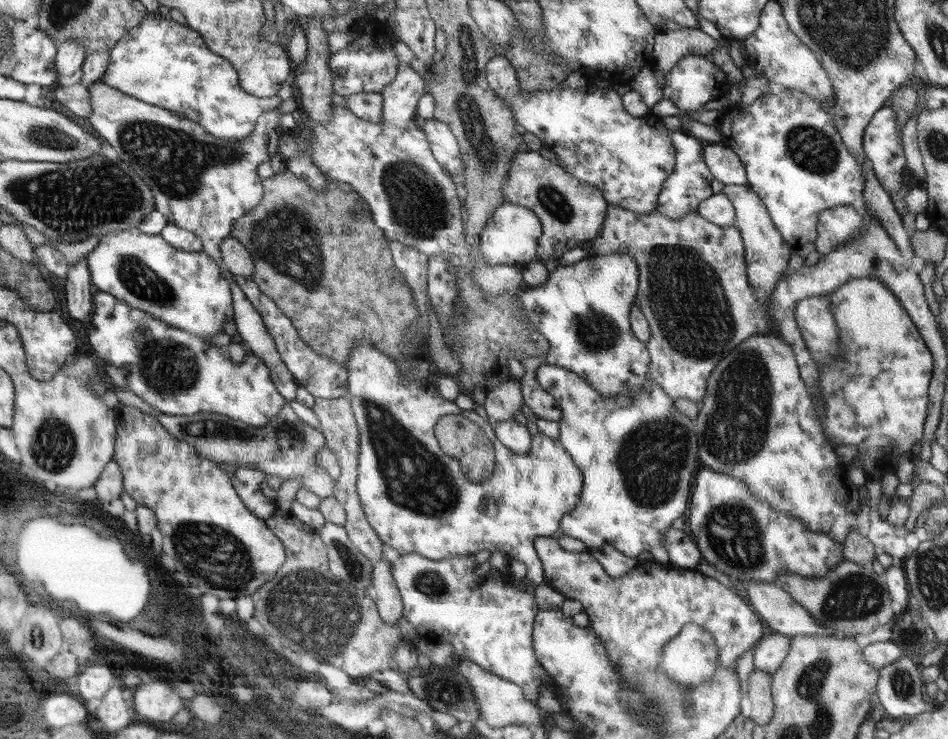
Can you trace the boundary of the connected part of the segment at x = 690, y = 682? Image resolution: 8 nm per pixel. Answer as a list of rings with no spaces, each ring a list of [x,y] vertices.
[[[688,623],[674,639],[665,644],[657,670],[667,674],[672,683],[682,684],[682,687],[700,687],[702,681],[708,681],[709,676],[717,672],[719,659],[720,652],[713,634],[699,624]]]

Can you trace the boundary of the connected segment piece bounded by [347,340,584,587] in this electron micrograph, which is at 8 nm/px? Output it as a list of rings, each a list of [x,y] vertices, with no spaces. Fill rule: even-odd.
[[[362,340],[360,344],[356,344],[351,349],[351,357],[347,362],[347,392],[348,399],[351,402],[357,425],[360,429],[360,450],[359,450],[359,463],[358,463],[358,478],[357,478],[357,493],[366,515],[367,521],[371,524],[376,534],[381,540],[396,550],[400,555],[416,554],[428,558],[428,560],[442,561],[452,559],[460,556],[476,555],[477,552],[488,550],[492,555],[496,553],[504,553],[507,559],[514,558],[526,566],[526,577],[528,581],[535,587],[545,584],[544,572],[542,570],[542,563],[538,558],[534,548],[534,538],[538,536],[551,536],[558,530],[558,524],[562,522],[564,515],[567,515],[576,504],[579,503],[580,495],[583,488],[583,473],[578,465],[573,460],[571,453],[564,448],[561,440],[558,438],[549,437],[546,433],[538,431],[537,434],[532,435],[531,449],[527,453],[515,453],[509,449],[507,445],[500,441],[495,435],[495,429],[492,427],[491,420],[486,420],[478,415],[476,411],[460,409],[454,401],[446,400],[440,395],[436,384],[424,382],[415,379],[412,375],[405,375],[399,363],[396,362],[391,356],[386,353],[376,350],[368,340]],[[448,415],[464,415],[466,418],[472,420],[483,428],[483,431],[489,436],[493,442],[495,449],[495,465],[493,473],[484,481],[479,483],[470,480],[461,469],[461,464],[458,459],[453,456],[447,455],[439,445],[439,440],[435,437],[435,426],[438,420],[443,416]]]

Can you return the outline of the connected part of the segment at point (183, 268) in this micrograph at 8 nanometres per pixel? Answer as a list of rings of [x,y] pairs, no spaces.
[[[134,227],[100,235],[96,248],[85,259],[90,268],[91,283],[99,291],[112,293],[169,325],[198,335],[204,342],[212,344],[214,334],[224,333],[224,320],[233,320],[231,284],[217,260],[203,250],[186,252],[168,244],[160,235],[150,236]]]

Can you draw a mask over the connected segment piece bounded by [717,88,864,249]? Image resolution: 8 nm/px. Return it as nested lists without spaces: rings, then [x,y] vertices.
[[[784,88],[780,94],[767,93],[752,104],[734,105],[723,113],[722,125],[717,126],[722,134],[721,143],[731,148],[746,165],[747,185],[762,198],[771,219],[789,245],[799,249],[806,242],[815,242],[822,212],[852,205],[852,202],[862,198],[864,174],[852,152],[843,144],[832,115],[824,112],[821,103],[812,97],[792,88]]]

